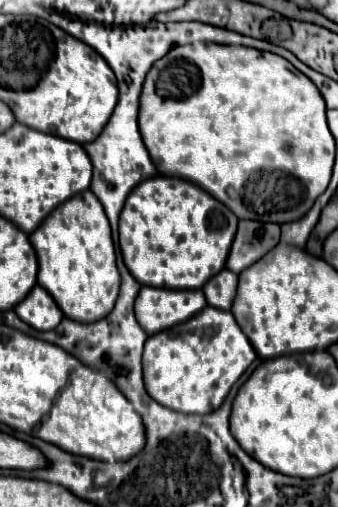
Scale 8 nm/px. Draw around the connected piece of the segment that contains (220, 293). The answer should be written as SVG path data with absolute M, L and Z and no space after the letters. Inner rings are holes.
M224 268L220 274L212 276L204 284L202 290L204 290L204 296L210 306L220 308L220 310L230 310L234 294L236 294L236 284L238 284L238 276Z

